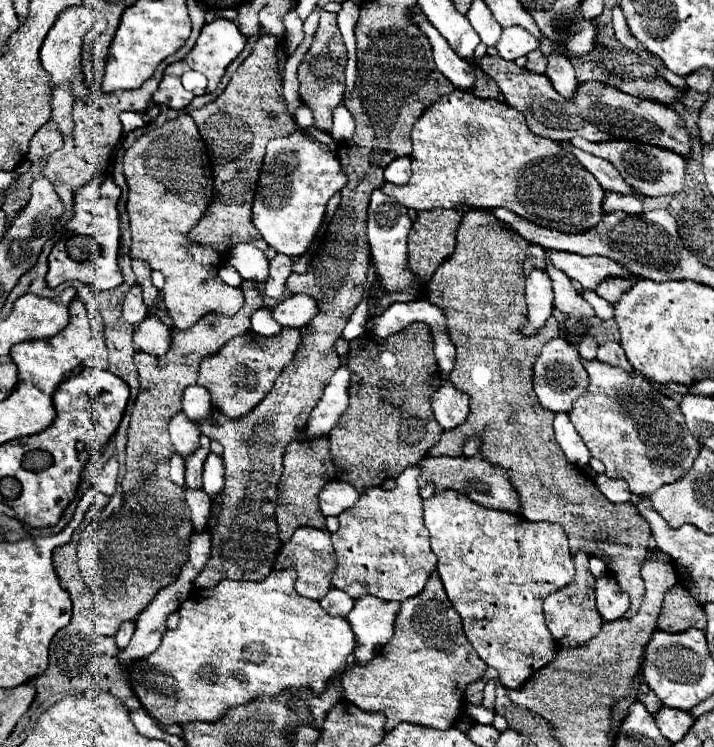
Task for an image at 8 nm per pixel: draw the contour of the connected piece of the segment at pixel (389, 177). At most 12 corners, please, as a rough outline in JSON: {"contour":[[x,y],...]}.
{"contour":[[399,157],[387,165],[385,181],[405,185],[411,177],[411,159]]}

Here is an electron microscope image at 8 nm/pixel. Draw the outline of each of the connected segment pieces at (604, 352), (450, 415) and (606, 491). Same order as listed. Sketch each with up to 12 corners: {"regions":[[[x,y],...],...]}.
{"regions":[[[621,343],[599,345],[597,359],[633,373]],[[441,381],[433,411],[443,429],[467,419],[469,399]],[[597,475],[595,485],[611,503],[627,503],[629,485],[607,475]]]}

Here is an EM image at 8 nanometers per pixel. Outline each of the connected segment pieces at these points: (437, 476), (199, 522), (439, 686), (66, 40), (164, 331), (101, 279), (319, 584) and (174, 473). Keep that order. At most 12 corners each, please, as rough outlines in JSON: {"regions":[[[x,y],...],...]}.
{"regions":[[[485,455],[423,457],[419,485],[521,515],[507,471]],[[185,489],[193,529],[207,527],[211,497],[205,491]],[[437,573],[395,617],[347,701],[449,729],[487,665]],[[69,7],[41,45],[41,65],[53,87],[87,87],[81,45],[95,25],[89,7]],[[155,315],[135,327],[133,343],[139,351],[165,355],[171,329]],[[103,179],[75,189],[67,233],[49,255],[47,285],[97,291],[123,283],[117,201]],[[299,527],[273,571],[297,571],[295,591],[319,601],[337,561],[327,529]],[[171,457],[171,479],[185,489],[185,459]]]}

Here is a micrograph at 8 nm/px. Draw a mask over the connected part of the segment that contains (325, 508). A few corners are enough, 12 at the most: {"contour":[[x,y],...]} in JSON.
{"contour":[[329,481],[319,493],[325,517],[337,517],[359,493],[343,481]]}

